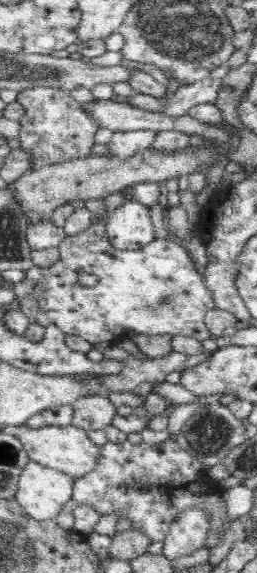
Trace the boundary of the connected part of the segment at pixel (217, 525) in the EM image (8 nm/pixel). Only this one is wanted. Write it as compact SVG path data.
M170 436L166 441L149 445L148 442L107 441L98 449L96 465L90 473L75 479L73 499L80 505L92 507L100 517L116 515L126 519L130 529L140 532L152 543L163 541L178 513L199 509L207 513L208 533L205 547L212 549L222 543L226 531L233 523L226 507L226 487L210 479L204 470L205 464L190 456Z

